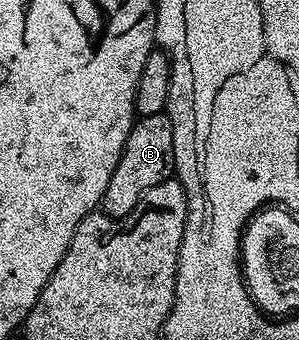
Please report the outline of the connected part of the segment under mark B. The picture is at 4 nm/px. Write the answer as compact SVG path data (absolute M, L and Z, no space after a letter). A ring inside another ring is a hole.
M166 111L152 116L139 116L125 142L121 162L117 162L113 178L109 178L109 186L103 195L102 211L115 220L131 215L145 190L153 190L153 186L172 179L174 172L173 122L168 118Z

